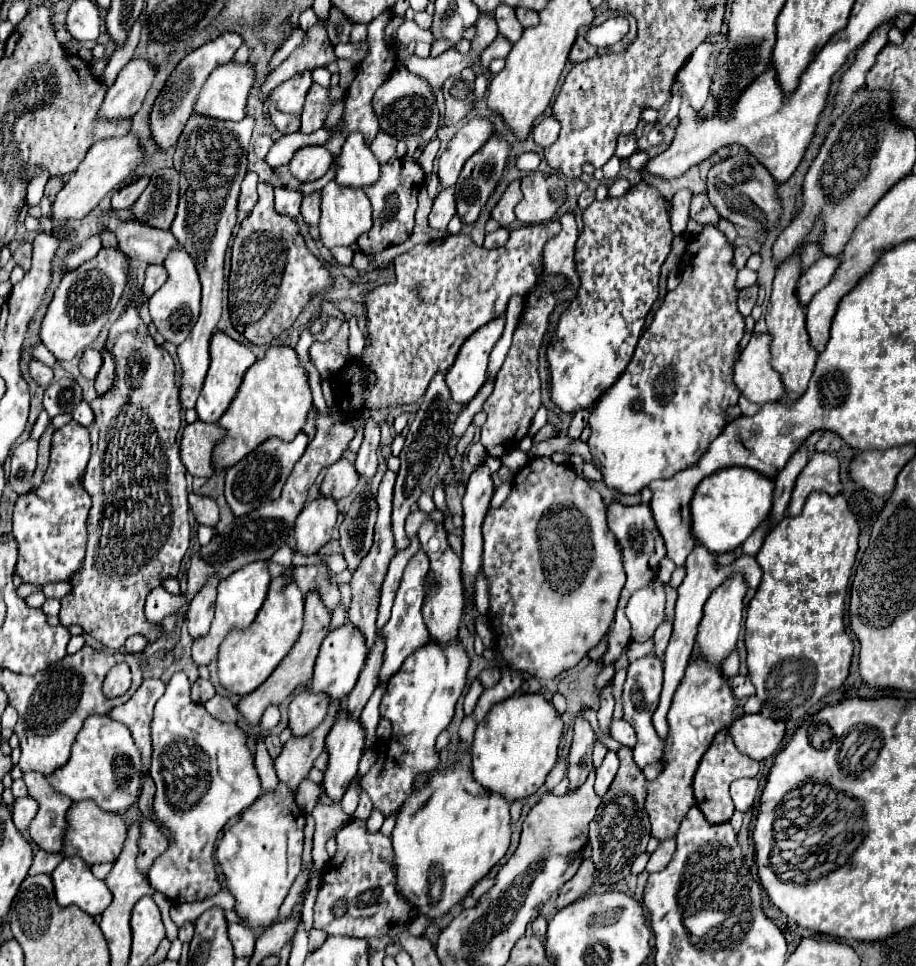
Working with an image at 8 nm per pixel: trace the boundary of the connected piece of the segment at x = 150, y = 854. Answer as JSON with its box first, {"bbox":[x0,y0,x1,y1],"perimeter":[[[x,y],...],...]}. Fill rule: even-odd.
{"bbox":[137,819,167,873],"perimeter":[[[141,819],[141,837],[139,837],[139,855],[137,855],[137,867],[141,873],[147,873],[153,859],[159,857],[163,851],[167,851],[167,841],[163,839],[159,827],[151,819]]]}

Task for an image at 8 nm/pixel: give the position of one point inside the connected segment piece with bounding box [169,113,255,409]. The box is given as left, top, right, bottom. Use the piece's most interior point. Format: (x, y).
(211, 157)

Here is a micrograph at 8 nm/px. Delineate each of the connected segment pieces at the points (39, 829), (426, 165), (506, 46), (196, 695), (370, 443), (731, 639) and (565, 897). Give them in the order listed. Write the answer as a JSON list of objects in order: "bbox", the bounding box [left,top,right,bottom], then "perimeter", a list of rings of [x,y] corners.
[{"bbox":[23,771,71,853],"perimeter":[[[27,771],[23,781],[29,795],[39,801],[37,819],[29,827],[31,841],[45,851],[59,853],[63,849],[63,833],[67,829],[67,811],[71,809],[71,799],[65,795],[55,795],[41,773]]]},{"bbox":[417,138,440,174],"perimeter":[[[438,138],[431,140],[423,150],[421,156],[418,158],[417,163],[421,166],[425,174],[429,174],[430,172],[432,172],[433,163],[439,147],[440,142]]]},{"bbox":[481,35,511,69],"perimeter":[[[499,35],[497,41],[491,43],[491,45],[487,47],[487,51],[483,51],[483,55],[481,55],[481,67],[483,67],[483,69],[489,69],[489,63],[491,63],[495,57],[505,59],[505,57],[509,55],[509,51],[511,51],[511,43],[509,43],[507,39],[501,39],[501,35]]]},{"bbox":[191,679,215,703],"perimeter":[[[197,679],[193,683],[191,699],[195,699],[197,703],[207,703],[213,695],[215,695],[215,687],[213,687],[213,683],[209,679]]]},{"bbox":[355,417,381,481],"perimeter":[[[371,417],[365,421],[365,439],[363,445],[357,453],[355,459],[355,469],[359,471],[361,477],[371,481],[371,477],[377,471],[377,449],[379,449],[379,439],[381,439],[381,429],[379,423],[373,421]]]},{"bbox":[697,573,747,665],"perimeter":[[[733,573],[707,599],[705,609],[703,609],[703,619],[699,623],[697,647],[699,647],[699,653],[709,659],[709,663],[721,665],[725,661],[725,657],[731,653],[731,649],[735,647],[737,637],[739,637],[739,629],[741,629],[745,593],[747,593],[745,577],[741,573]]]},{"bbox":[557,859,597,909],"perimeter":[[[585,859],[581,863],[579,871],[575,873],[575,877],[561,887],[561,891],[557,895],[557,909],[563,909],[563,907],[575,903],[577,899],[585,897],[591,891],[595,879],[597,877],[595,877],[595,865],[593,865],[593,861]]]}]

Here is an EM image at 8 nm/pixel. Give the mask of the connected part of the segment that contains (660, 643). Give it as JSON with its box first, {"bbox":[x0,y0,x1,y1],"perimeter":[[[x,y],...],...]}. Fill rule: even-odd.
{"bbox":[653,619,671,657],"perimeter":[[[665,619],[665,621],[657,627],[657,631],[655,631],[655,635],[653,635],[655,655],[657,655],[657,657],[663,657],[663,651],[665,651],[665,647],[667,647],[667,643],[669,643],[669,637],[671,637],[671,621]]]}

